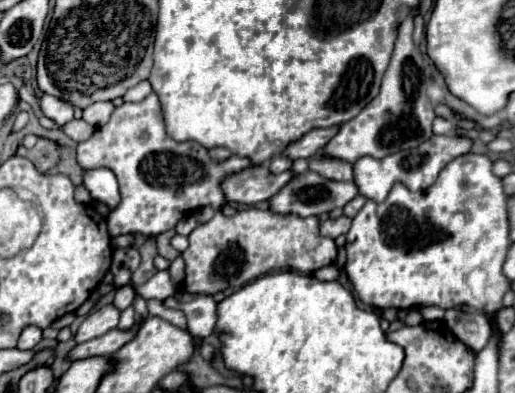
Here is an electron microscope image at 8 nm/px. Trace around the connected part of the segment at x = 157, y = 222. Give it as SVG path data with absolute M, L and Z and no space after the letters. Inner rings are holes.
M150 92L142 102L124 102L122 106L114 108L110 120L96 128L96 132L86 140L78 144L78 162L82 168L108 168L116 174L118 184L120 184L120 194L122 202L118 208L114 208L108 214L108 230L112 236L118 234L128 234L128 232L138 232L146 236L156 236L160 232L166 232L176 226L176 222L204 206L212 206L218 210L224 204L224 192L222 192L222 182L244 170L250 168L252 162L250 158L240 158L240 156L230 156L228 160L216 162L210 158L208 150L198 144L198 142L176 142L166 134L166 124L164 124L164 114L160 100L154 92Z

